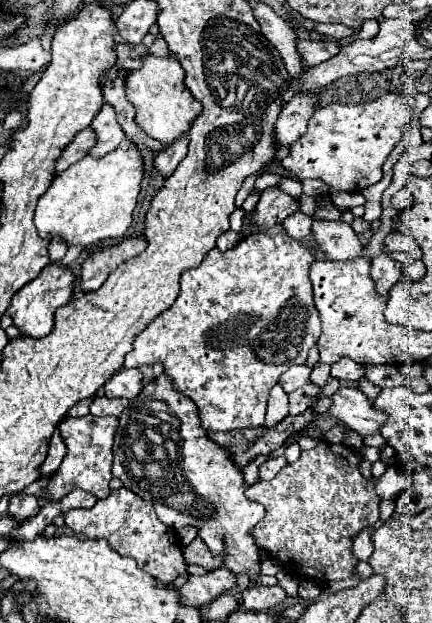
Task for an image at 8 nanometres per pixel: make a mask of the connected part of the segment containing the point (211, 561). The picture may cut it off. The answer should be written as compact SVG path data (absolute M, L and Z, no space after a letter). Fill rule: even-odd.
M199 536L183 550L183 556L185 556L187 564L199 564L205 570L213 570L213 568L219 568L225 564L225 556L211 554L207 544Z

